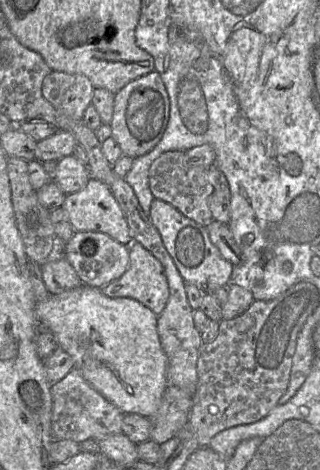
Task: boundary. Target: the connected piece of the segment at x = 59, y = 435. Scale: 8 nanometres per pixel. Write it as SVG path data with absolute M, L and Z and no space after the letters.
M73 368L63 379L51 385L51 395L53 441L70 439L80 444L88 439L99 441L111 435L122 433L125 414L95 390L78 369Z

